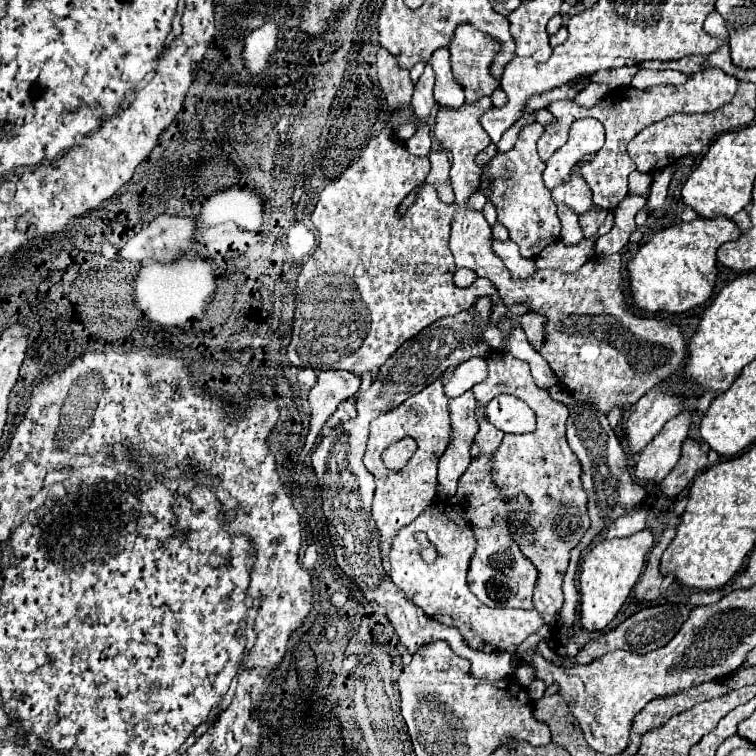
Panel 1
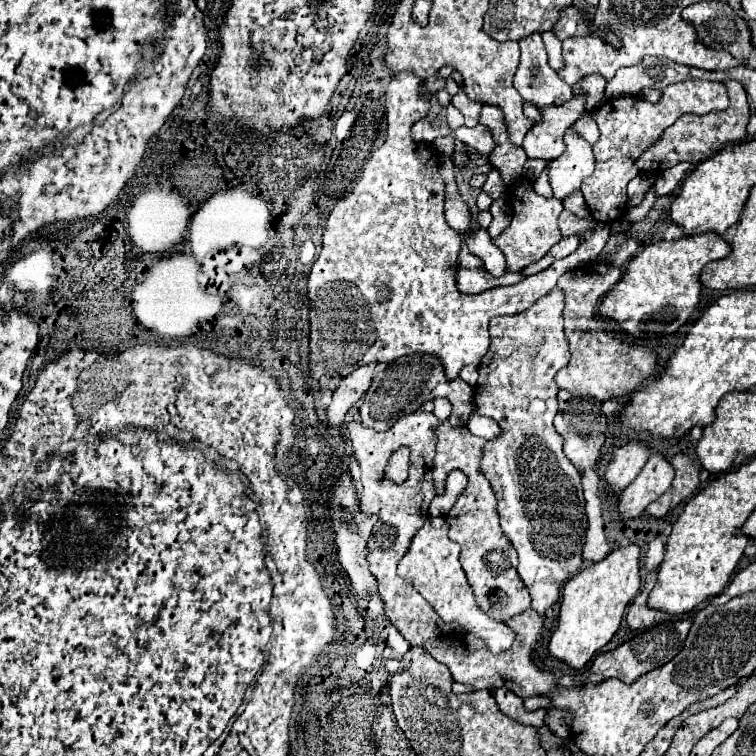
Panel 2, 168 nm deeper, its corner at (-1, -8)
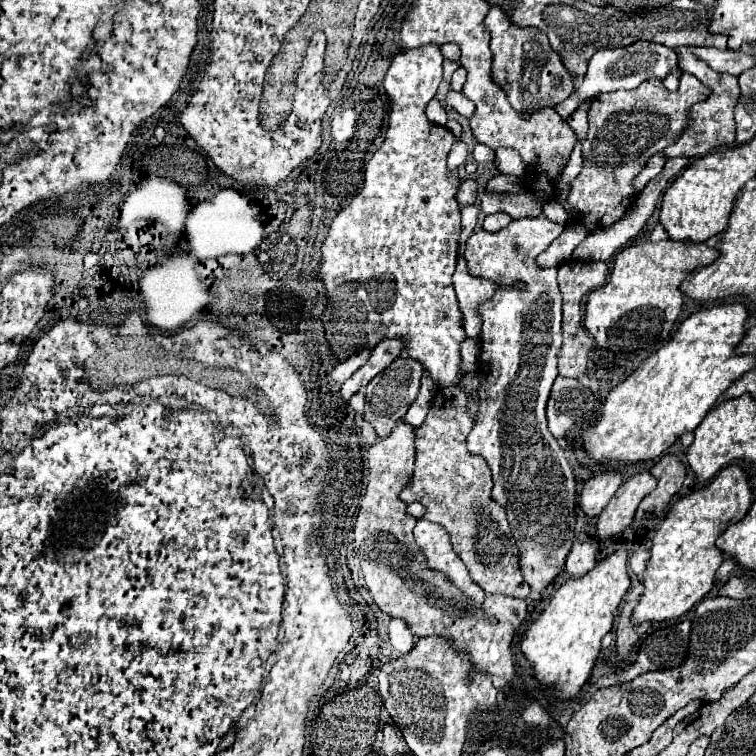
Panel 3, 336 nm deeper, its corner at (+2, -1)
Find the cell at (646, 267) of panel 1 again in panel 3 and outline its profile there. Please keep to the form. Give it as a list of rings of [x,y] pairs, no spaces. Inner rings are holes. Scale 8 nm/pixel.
[[[645,241],[643,245],[629,245],[623,251],[617,253],[615,261],[613,261],[613,273],[609,275],[607,283],[597,289],[591,291],[587,297],[587,307],[585,307],[585,327],[587,331],[595,337],[597,347],[609,349],[609,351],[635,351],[635,349],[649,349],[659,345],[661,341],[665,341],[671,331],[673,325],[679,317],[681,305],[683,305],[683,293],[679,289],[681,281],[695,269],[701,265],[709,265],[719,257],[719,251],[709,247],[707,243],[695,243],[695,241]]]

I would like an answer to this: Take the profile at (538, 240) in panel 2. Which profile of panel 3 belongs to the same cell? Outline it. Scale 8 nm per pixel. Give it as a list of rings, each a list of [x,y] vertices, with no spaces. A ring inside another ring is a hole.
[[[539,215],[539,217],[521,217],[521,219],[515,219],[511,221],[505,229],[497,231],[497,233],[491,233],[491,231],[475,231],[469,241],[467,241],[467,247],[465,247],[465,259],[467,259],[467,267],[469,267],[469,273],[475,275],[475,277],[485,277],[489,281],[495,281],[499,283],[503,289],[499,293],[493,295],[491,301],[483,303],[479,307],[479,313],[481,313],[481,319],[483,319],[483,327],[481,327],[481,335],[479,335],[479,341],[481,344],[480,362],[478,366],[478,375],[481,379],[481,385],[479,385],[479,399],[481,399],[481,407],[479,407],[479,421],[475,423],[475,427],[471,429],[469,437],[467,437],[467,447],[471,453],[483,457],[491,469],[491,475],[493,475],[493,499],[507,511],[507,519],[509,519],[509,525],[511,525],[511,531],[513,531],[513,537],[517,539],[517,547],[519,547],[519,567],[521,567],[521,573],[523,573],[523,579],[531,585],[533,591],[541,593],[545,591],[557,575],[561,575],[565,571],[565,559],[567,559],[567,553],[571,551],[571,545],[575,541],[575,517],[577,517],[577,493],[575,493],[575,477],[573,477],[573,471],[569,467],[569,461],[565,457],[565,451],[561,449],[561,445],[557,443],[557,439],[551,435],[551,431],[547,429],[547,401],[549,401],[549,395],[551,395],[551,387],[557,379],[557,361],[559,361],[559,351],[561,351],[561,345],[563,345],[563,335],[561,335],[561,291],[557,287],[557,271],[558,268],[541,268],[535,265],[535,257],[539,253],[543,253],[553,239],[557,239],[561,233],[563,233],[563,225],[557,225],[553,221],[549,221],[545,215]],[[515,281],[523,281],[525,283],[525,289],[519,291],[519,289],[511,289],[509,285],[515,283]]]

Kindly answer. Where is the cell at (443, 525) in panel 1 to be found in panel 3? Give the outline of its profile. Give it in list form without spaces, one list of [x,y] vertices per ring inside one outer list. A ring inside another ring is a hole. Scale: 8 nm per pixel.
[[[419,519],[413,533],[417,547],[427,559],[429,569],[447,575],[447,579],[467,597],[473,607],[481,607],[485,601],[485,591],[477,583],[473,583],[469,571],[465,571],[465,563],[451,547],[449,533],[441,525],[431,523],[427,519]]]

